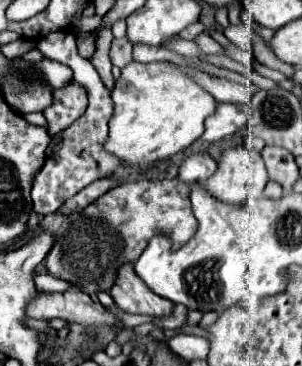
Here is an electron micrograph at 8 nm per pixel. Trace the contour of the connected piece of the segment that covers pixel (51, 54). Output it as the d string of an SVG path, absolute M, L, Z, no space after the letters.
M54 32L38 42L38 50L52 60L60 60L62 64L68 64L74 72L74 80L88 90L86 112L78 120L74 120L74 124L70 124L64 132L58 132L56 136L52 136L52 140L46 148L44 168L34 178L34 186L32 186L34 210L40 216L46 216L46 214L56 212L68 198L72 198L76 192L80 192L82 188L86 188L94 180L108 176L116 168L122 168L122 162L116 156L108 154L102 146L106 140L106 134L108 134L108 120L110 120L112 108L114 108L110 92L104 88L96 68L88 60L78 56L74 34Z

